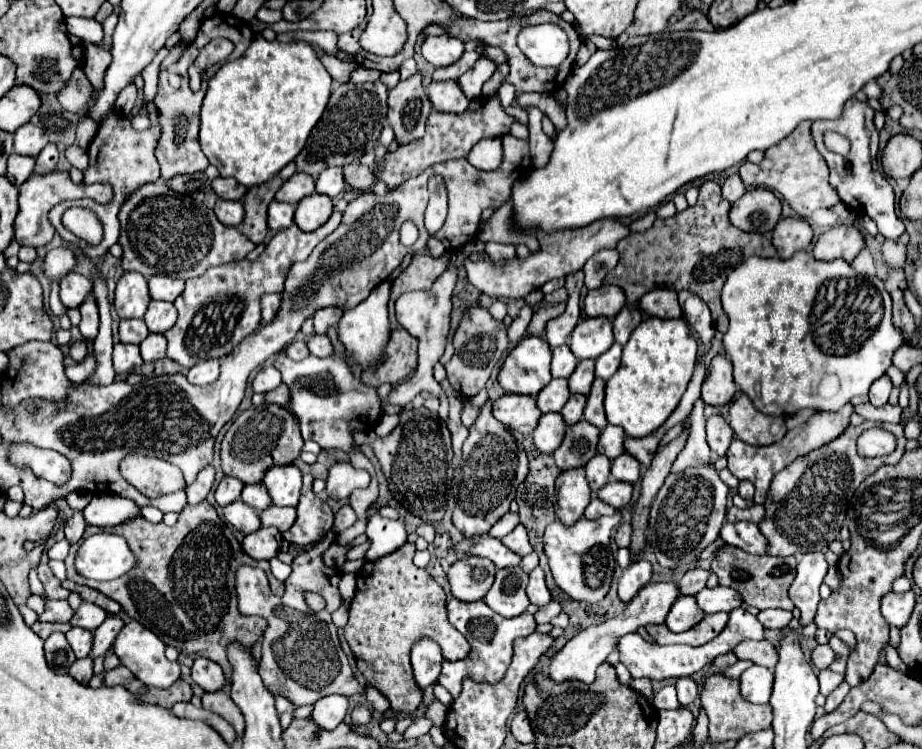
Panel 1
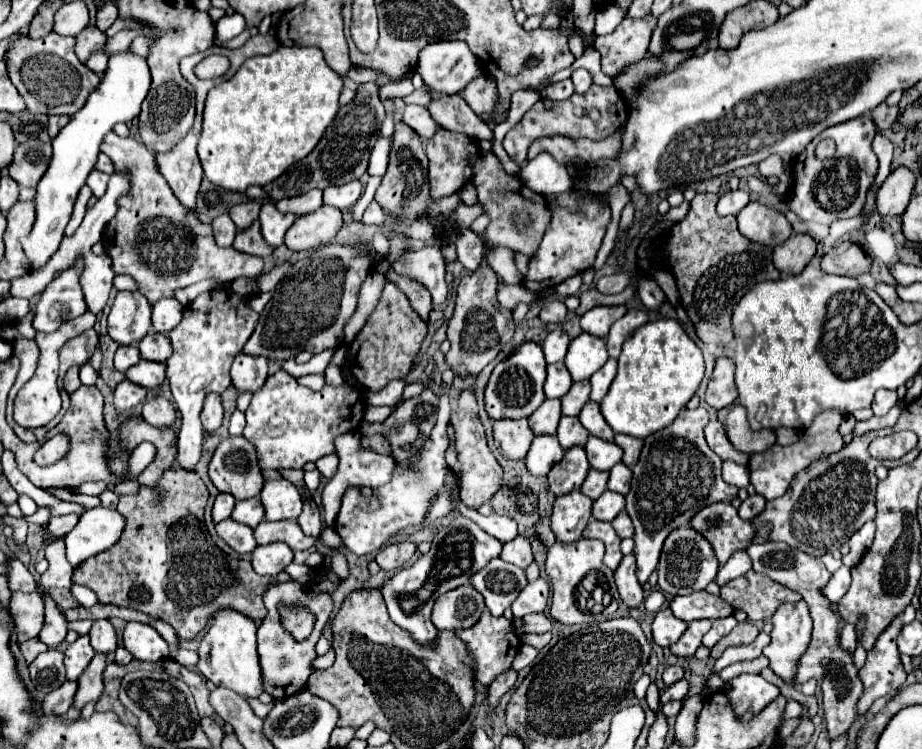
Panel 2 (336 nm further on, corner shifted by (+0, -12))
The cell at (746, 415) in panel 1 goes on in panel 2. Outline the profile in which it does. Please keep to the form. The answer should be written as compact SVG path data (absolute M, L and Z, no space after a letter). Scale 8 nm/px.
M734 404L726 418L726 434L732 446L746 454L764 452L776 444L774 430L752 430L746 418L746 410L740 404Z

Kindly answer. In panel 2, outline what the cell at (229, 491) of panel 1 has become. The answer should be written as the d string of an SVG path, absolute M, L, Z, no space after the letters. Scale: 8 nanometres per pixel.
M218 494L214 500L214 508L212 508L214 522L218 524L218 522L230 518L232 510L234 510L234 498L230 494Z

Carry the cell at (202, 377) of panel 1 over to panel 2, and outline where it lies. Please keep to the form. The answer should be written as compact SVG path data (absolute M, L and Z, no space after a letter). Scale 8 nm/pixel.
M212 394L208 396L208 400L204 402L204 410L202 410L202 426L206 432L216 432L222 424L222 414L224 414L224 408L222 408L222 402L220 402L220 396Z

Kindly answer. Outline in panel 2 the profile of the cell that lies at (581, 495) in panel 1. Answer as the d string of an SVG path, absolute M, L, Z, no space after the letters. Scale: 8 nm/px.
M580 490L558 496L550 516L556 540L564 544L576 542L590 520L590 510L592 510L592 500L584 496Z

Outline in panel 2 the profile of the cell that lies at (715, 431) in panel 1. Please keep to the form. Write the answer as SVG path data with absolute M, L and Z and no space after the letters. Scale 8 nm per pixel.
M716 420L716 422L710 422L708 426L706 426L706 442L708 442L708 446L722 458L722 460L734 460L736 464L746 464L748 462L748 454L744 454L744 452L740 452L740 450L736 450L732 444L730 444L730 440L726 438L726 430L724 430L724 426Z

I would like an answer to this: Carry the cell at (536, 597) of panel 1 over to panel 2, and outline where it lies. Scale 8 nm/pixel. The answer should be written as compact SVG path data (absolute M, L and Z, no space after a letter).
M536 578L534 582L528 582L518 598L512 602L512 614L514 618L522 618L532 612L544 612L550 598L550 586L544 578Z

